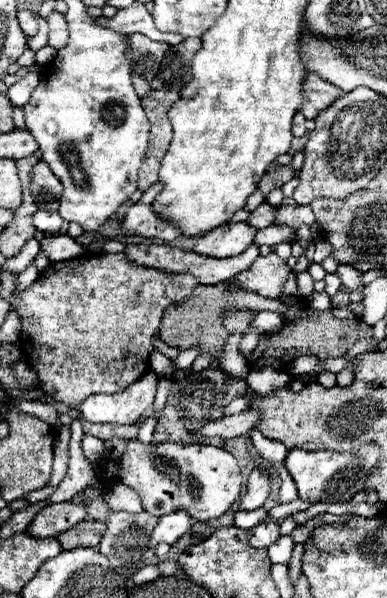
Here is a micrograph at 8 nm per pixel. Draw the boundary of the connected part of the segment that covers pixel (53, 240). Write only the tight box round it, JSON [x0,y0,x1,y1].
[40,234,84,262]

